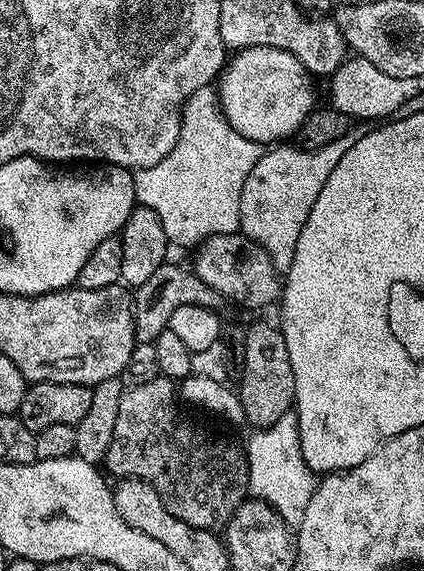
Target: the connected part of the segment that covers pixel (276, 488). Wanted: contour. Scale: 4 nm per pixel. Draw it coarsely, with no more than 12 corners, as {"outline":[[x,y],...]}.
{"outline":[[297,412],[244,445],[249,496],[301,519],[294,497],[304,465]]}

